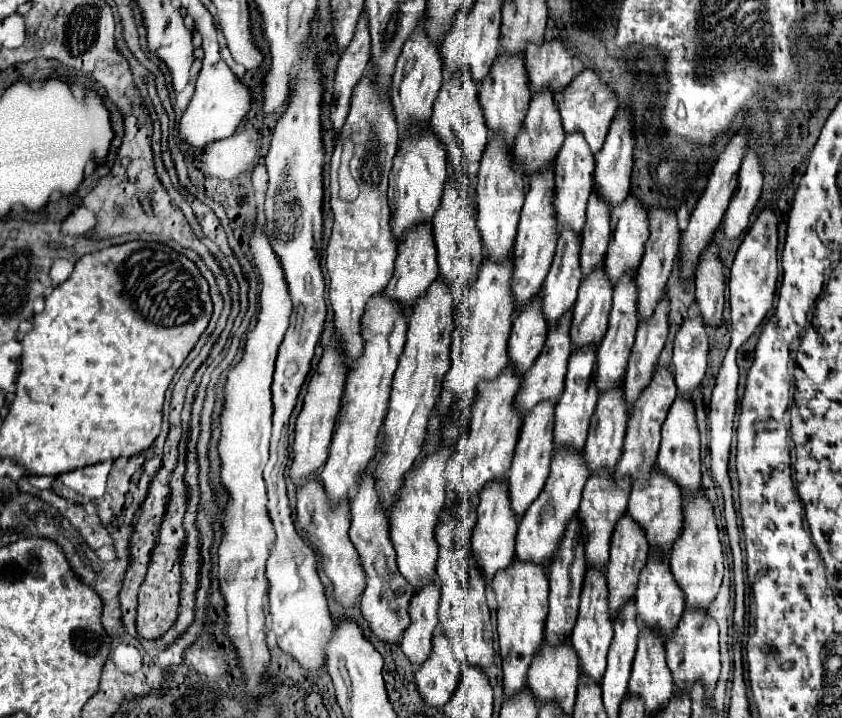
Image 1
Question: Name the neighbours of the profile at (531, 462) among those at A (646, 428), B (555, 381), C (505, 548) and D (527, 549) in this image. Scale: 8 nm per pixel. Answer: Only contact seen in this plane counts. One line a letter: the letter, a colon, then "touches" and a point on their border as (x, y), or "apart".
A: apart
B: touches (538, 403)
C: touches (509, 499)
D: touches (543, 484)

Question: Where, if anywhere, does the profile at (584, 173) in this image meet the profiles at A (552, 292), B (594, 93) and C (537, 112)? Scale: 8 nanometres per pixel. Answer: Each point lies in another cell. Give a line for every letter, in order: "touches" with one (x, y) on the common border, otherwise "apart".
A: touches (572, 228)
B: touches (583, 137)
C: touches (559, 148)

